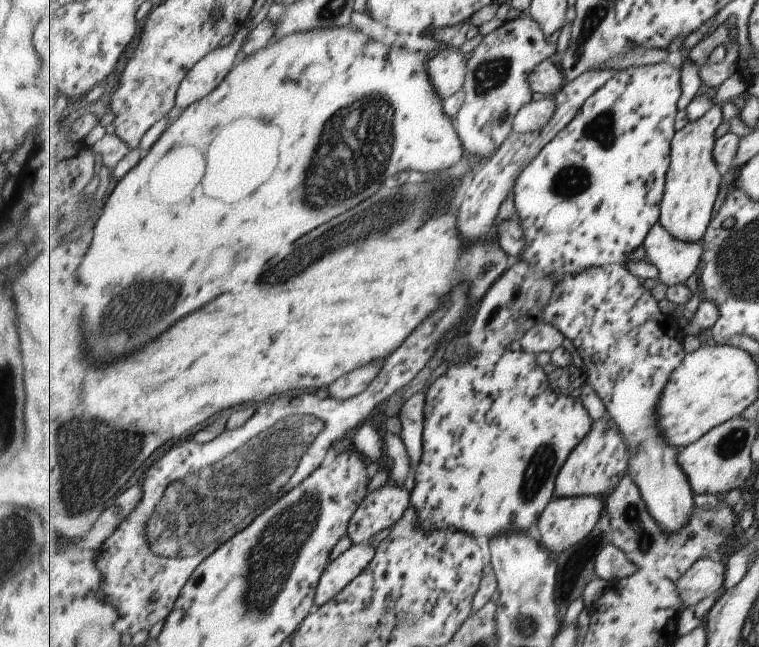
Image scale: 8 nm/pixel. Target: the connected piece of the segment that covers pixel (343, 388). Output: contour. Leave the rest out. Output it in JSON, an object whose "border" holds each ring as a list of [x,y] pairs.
{"border":[[[383,360],[379,364],[369,364],[367,368],[359,368],[355,372],[351,372],[351,376],[343,376],[341,380],[337,380],[331,384],[326,392],[332,397],[347,400],[348,398],[357,396],[365,392],[374,380],[379,376],[383,370]]]}

